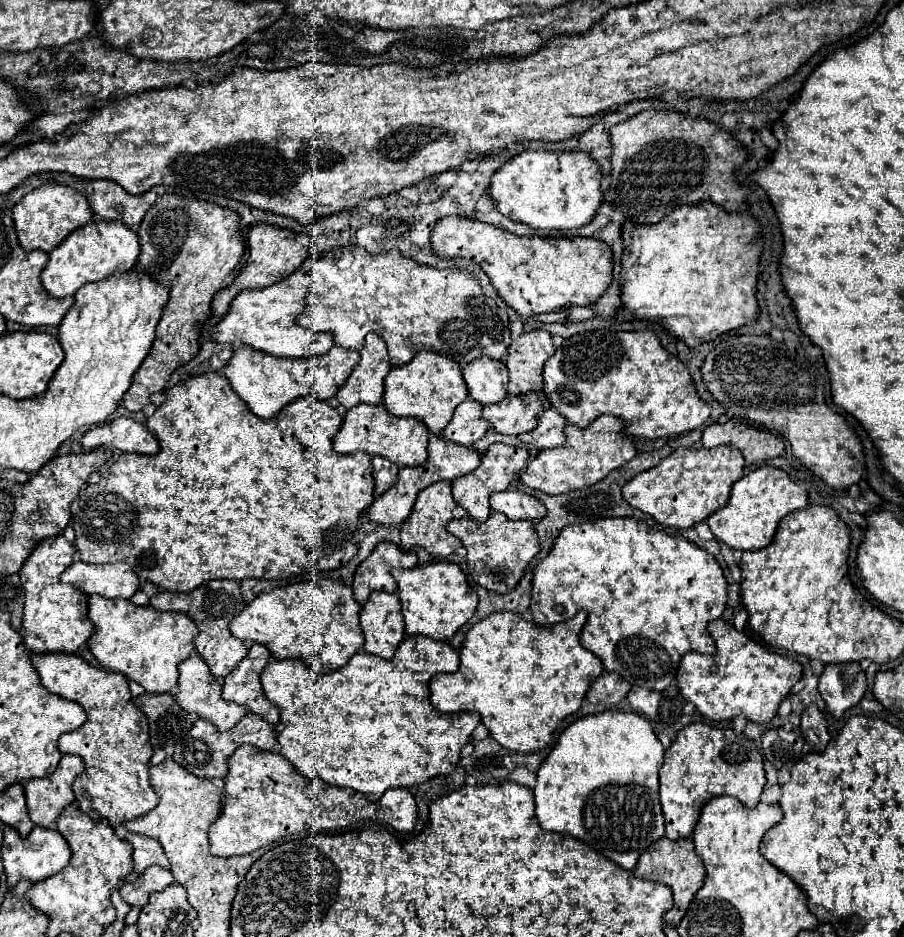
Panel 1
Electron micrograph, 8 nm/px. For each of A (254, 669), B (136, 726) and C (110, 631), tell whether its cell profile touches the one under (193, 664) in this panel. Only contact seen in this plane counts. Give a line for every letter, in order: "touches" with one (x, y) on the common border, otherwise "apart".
A: touches (229, 699)
B: apart
C: touches (179, 671)

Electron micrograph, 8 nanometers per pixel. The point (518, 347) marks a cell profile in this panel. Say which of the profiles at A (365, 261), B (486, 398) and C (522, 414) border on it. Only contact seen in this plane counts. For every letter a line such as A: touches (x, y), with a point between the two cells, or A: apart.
A: touches (507, 351)
B: touches (507, 378)
C: touches (525, 393)

